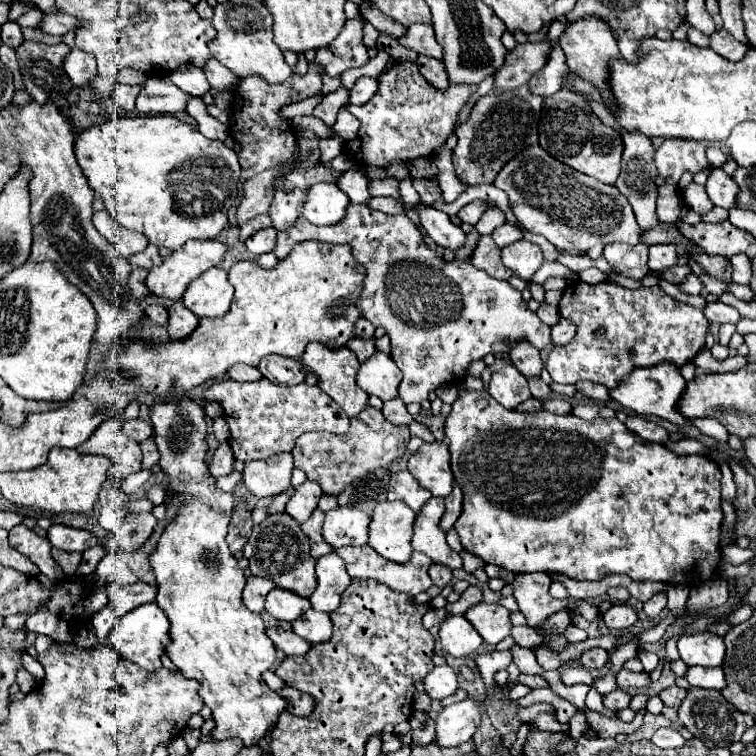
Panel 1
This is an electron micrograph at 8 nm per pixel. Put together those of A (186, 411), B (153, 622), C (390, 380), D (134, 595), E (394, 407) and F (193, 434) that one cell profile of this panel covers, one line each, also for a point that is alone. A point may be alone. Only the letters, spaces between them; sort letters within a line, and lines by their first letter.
A F
B
C
D
E

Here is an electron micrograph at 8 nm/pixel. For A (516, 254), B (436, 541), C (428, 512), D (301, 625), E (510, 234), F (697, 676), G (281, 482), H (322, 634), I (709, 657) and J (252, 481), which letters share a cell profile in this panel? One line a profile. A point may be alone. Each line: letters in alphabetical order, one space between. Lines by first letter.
A
B C
D H
E
F
G J
I

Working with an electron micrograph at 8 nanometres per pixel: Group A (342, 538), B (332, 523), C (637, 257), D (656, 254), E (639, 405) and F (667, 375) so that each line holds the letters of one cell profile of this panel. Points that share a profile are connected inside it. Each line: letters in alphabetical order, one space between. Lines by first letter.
A B
C
D
E F

